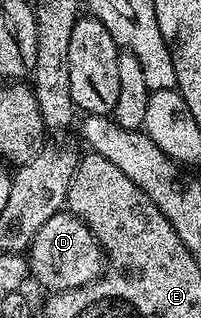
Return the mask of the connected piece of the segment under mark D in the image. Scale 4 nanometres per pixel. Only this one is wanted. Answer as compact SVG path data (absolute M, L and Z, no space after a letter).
M60 211L53 215L53 219L45 219L45 227L41 227L41 231L37 231L37 235L33 235L31 248L26 250L25 256L30 276L34 280L36 277L47 288L47 291L56 293L64 293L66 289L80 289L91 285L94 281L98 281L105 272L105 254L102 247L99 246L99 240L93 235L93 231L89 231L86 223L70 211Z

